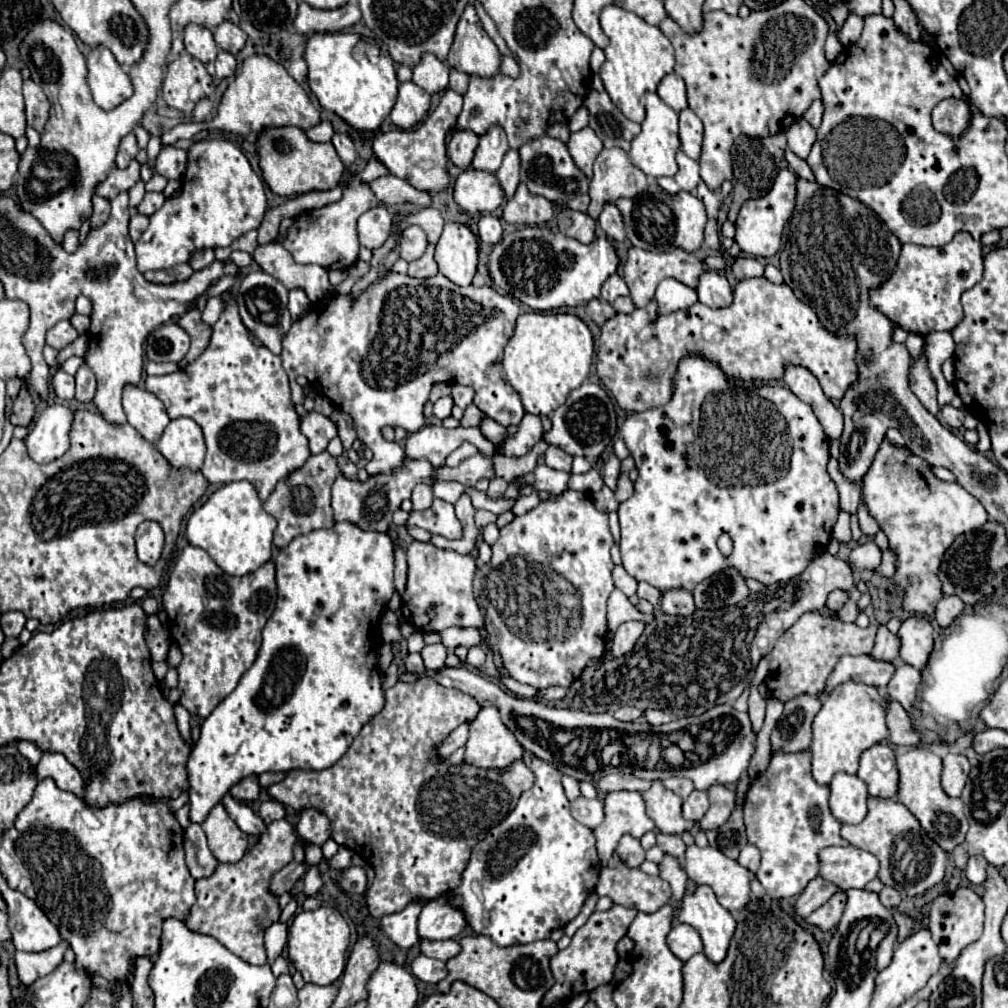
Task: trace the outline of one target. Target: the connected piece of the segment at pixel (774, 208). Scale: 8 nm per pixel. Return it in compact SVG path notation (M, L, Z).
M782 169L778 179L774 181L774 187L762 199L748 199L742 205L742 211L738 213L738 219L736 219L734 241L740 245L744 253L754 257L772 257L778 251L782 229L794 211L794 199L796 199L794 181L796 181L796 175L788 169Z

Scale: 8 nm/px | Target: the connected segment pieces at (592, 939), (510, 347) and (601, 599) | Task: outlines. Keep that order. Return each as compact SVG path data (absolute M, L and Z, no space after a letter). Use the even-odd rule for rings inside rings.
M614 905L610 911L604 911L604 913L594 911L590 915L590 919L586 921L586 925L576 931L576 935L572 937L572 943L550 959L550 967L552 967L556 983L544 997L542 1005L548 1007L554 1003L564 1003L566 995L568 995L568 999L572 999L578 993L594 991L596 987L610 983L610 979L614 975L614 967L618 963L618 953L614 947L626 935L634 917L636 917L636 911L626 909L622 905Z
M524 313L516 321L516 331L504 349L504 371L508 383L520 395L522 405L532 415L550 415L560 407L572 389L578 389L590 373L594 339L582 319L570 313Z
M566 491L556 501L540 503L536 509L532 509L532 511L520 515L520 517L514 517L508 525L504 525L500 529L500 537L492 545L492 559L488 563L480 565L476 575L474 575L474 595L480 603L480 607L484 609L486 623L488 623L488 635L484 635L484 639L492 649L498 649L502 653L504 665L510 671L512 679L516 679L518 683L532 685L536 689L546 689L546 687L552 687L552 685L568 687L570 683L574 683L580 677L580 673L584 671L584 667L590 659L596 659L596 657L602 655L604 639L606 639L606 601L608 601L610 593L614 591L614 583L612 583L614 563L610 559L612 543L614 543L614 539L612 539L612 533L610 533L610 527L608 527L608 515L598 511L594 507L592 497L582 493L582 491Z

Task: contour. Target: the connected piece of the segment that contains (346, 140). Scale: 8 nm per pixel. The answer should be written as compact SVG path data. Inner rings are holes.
M334 133L334 137L332 137L332 145L336 147L336 151L338 151L342 163L344 163L346 167L350 167L350 165L354 163L354 159L356 159L356 149L354 149L352 139L350 139L348 135Z

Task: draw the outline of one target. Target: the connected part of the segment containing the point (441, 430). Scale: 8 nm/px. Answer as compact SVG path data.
M426 425L420 431L408 435L406 439L406 455L410 459L428 459L434 469L442 467L446 457L462 445L462 441L478 443L478 451L492 455L492 441L488 441L480 429L458 427L446 429L442 425Z

